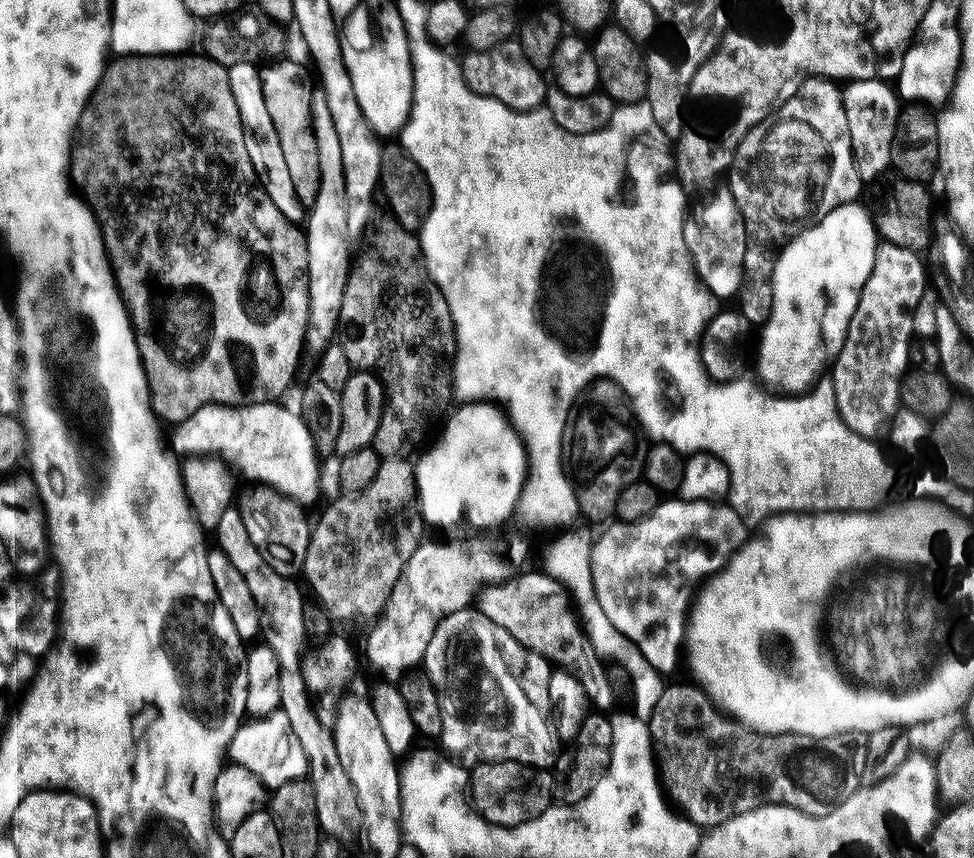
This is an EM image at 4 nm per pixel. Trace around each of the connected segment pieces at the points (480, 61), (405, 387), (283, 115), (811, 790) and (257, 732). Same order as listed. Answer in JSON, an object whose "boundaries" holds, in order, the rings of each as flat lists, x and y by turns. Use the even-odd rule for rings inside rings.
{"boundaries":[[[505,42,490,50,482,50,481,52,468,50,465,53,464,60,462,56,459,65,460,72,470,86,470,90,494,98,498,102,510,106,516,112,528,112,532,108,539,108,545,103,545,73,528,61,519,43]],[[385,214,381,220,379,218,373,219,368,225,362,237,362,243,364,245,360,248,360,257,357,260,355,257,344,284,344,297,340,303,340,319,338,321,338,342,346,350,346,358,350,358,353,369,375,372,377,378,382,382,385,405,380,425,376,431,374,447,381,457,389,458,403,453,403,448,409,447,413,443,412,432,416,432,416,428,420,428,420,424,424,424,424,420,428,420,428,416,432,416,432,412,436,412,436,408,440,408,440,404,444,404,444,396,448,396,448,368,444,368,444,352,440,352,440,340,444,340,444,335,453,331,452,319,448,313,446,298,440,293,440,287,432,281,428,268,424,265,420,241,413,229,402,227,395,218]],[[280,58,269,68,260,68,262,78,262,94,266,94,266,107,270,119,274,121,274,130,278,130,278,142,282,142,282,155,294,182,294,194,300,203,311,205,312,199,318,194,320,175,318,174,318,142,312,130,312,94,308,88,300,68,289,58]],[[669,683,664,687,653,713,646,721,653,745,660,751,659,779,667,795,672,800,676,799,675,807,687,813,697,825,715,826,722,817,751,812,765,804,785,804,797,808,799,812,821,816,856,791,856,764,852,761,852,748,847,744,847,739,839,736,818,738,793,732,756,732,731,718,725,718,699,686,687,683]],[[281,708,269,715,241,723,230,740,228,756,233,763,250,770,269,790,275,790,288,781,301,779,308,772,305,752]]]}

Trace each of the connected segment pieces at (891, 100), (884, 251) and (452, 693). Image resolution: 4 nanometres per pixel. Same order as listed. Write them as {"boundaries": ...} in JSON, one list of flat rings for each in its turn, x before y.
{"boundaries":[[[883,79,850,80,843,85,846,124,850,126,850,142,861,181,868,182,888,170,892,161,892,143,896,137,896,120,902,111,895,87,883,84]],[[887,242,877,243,870,276,866,278,866,286,862,286,858,306,854,306,854,318,850,318,850,326,846,330,842,350,836,355,830,368,830,379,834,386,834,398,840,417,844,419,846,426,850,426,850,430,869,438,883,433,902,407,900,379,904,377,910,364,908,339,913,339,914,336,912,315,926,293,924,264,916,256,919,255,910,248]],[[465,606,449,611,436,624,423,653,422,668,436,691,442,718,439,743,444,743,449,757,468,766,489,760,514,760,533,770,548,768,555,762,562,747,550,698,553,665,539,652,522,646,522,642,506,634,502,626,490,622,482,610,473,608]]]}

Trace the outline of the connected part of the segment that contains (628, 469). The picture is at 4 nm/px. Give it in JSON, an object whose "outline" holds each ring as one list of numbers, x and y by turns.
{"outline":[[611,378,592,381,577,396,576,403,568,412,568,421,564,427,564,471,567,472,568,479,572,481,572,488,576,491,581,517,589,516,592,520,600,520,607,512,611,513,615,509,618,494,622,494,625,486,643,473,645,451,645,437,634,419,633,405,625,396,623,387]]}

